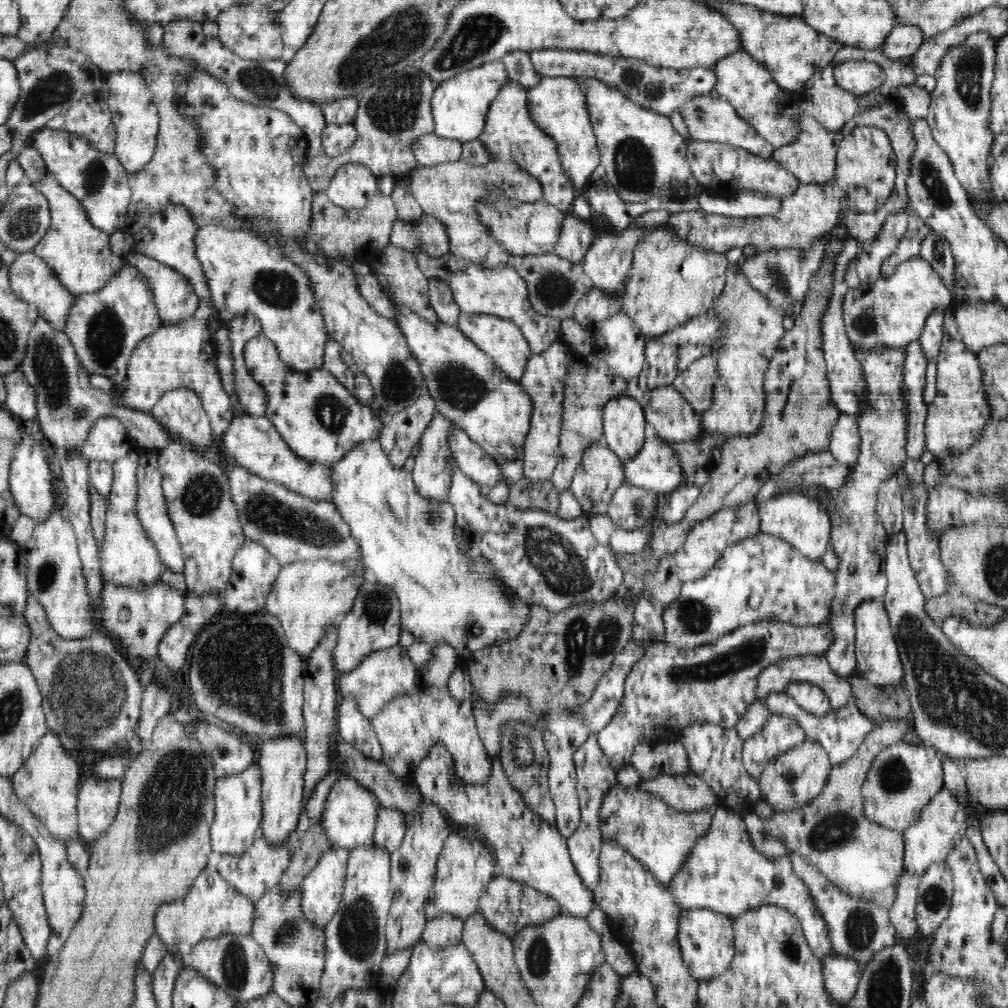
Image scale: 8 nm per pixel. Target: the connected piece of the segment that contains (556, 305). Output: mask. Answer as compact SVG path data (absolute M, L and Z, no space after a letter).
M555 252L541 256L513 256L510 266L526 282L530 303L532 303L534 311L546 317L560 320L573 318L578 302L593 285L591 279L584 273L582 263L576 265Z

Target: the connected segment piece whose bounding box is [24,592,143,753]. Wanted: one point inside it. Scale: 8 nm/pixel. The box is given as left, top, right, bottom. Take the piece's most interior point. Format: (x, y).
(91, 695)

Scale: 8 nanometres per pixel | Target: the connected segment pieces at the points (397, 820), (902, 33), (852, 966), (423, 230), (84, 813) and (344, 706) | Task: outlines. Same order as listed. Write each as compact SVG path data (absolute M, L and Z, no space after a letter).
M380 806L373 834L373 844L385 849L390 854L393 851L398 851L405 830L405 816L402 811Z
M896 24L880 49L888 60L902 61L904 58L916 54L916 50L923 42L924 35L917 26Z
M828 953L821 960L824 988L836 1004L847 1005L856 996L856 987L863 967L850 957Z
M426 214L416 224L408 224L397 218L391 232L390 245L412 252L415 256L418 252L425 252L431 257L440 257L450 252L451 243L444 225Z
M92 774L82 785L82 789L77 793L77 823L81 841L89 844L102 836L114 822L119 807L122 782L121 779L100 779L96 774Z
M348 696L339 701L337 708L337 735L364 757L375 762L383 761L383 751L375 736L370 719L358 710L355 698Z

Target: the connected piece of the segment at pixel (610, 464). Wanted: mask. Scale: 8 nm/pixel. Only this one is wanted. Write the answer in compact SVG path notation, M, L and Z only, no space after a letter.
M604 440L596 441L584 449L583 457L568 489L582 505L583 515L588 520L607 514L608 503L615 490L625 482L622 463L623 460Z

